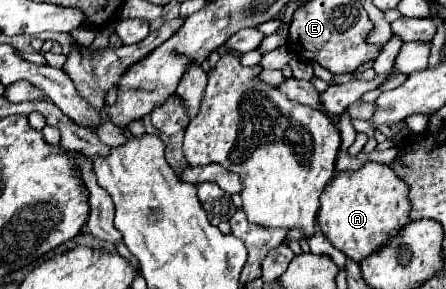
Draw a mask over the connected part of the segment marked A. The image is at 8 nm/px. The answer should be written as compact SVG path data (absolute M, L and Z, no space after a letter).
M365 163L357 171L339 173L327 185L327 189L321 193L317 221L323 235L335 249L359 263L369 253L375 253L387 245L387 241L409 223L409 213L409 185L389 165Z

